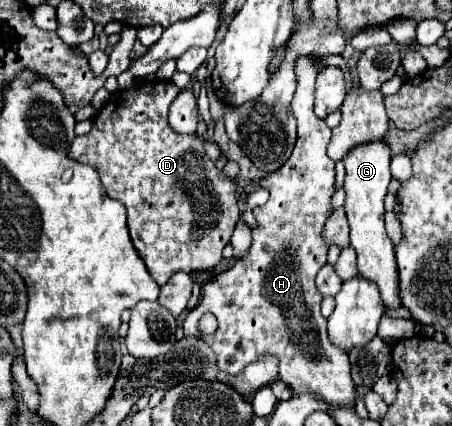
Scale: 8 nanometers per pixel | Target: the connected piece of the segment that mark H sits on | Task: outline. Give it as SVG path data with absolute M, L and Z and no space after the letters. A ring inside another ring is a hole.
M300 57L296 63L298 89L292 99L292 111L298 121L298 141L290 159L268 177L260 179L256 185L268 189L270 199L254 207L256 227L252 227L252 245L248 253L234 261L234 265L202 287L200 303L188 313L184 321L186 335L202 337L216 353L218 369L224 369L232 375L240 373L248 363L256 361L260 355L274 355L280 361L280 379L290 387L292 395L318 393L328 403L354 405L354 381L350 377L348 353L332 345L326 331L326 319L320 313L322 295L316 289L316 273L326 265L328 243L322 239L324 225L332 213L332 195L334 195L334 161L326 155L330 143L330 127L314 115L314 81L318 73L318 61L310 57ZM204 313L212 313L218 321L214 335L204 335L198 327Z

